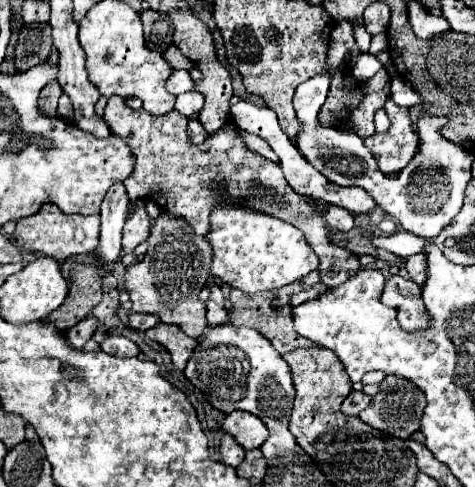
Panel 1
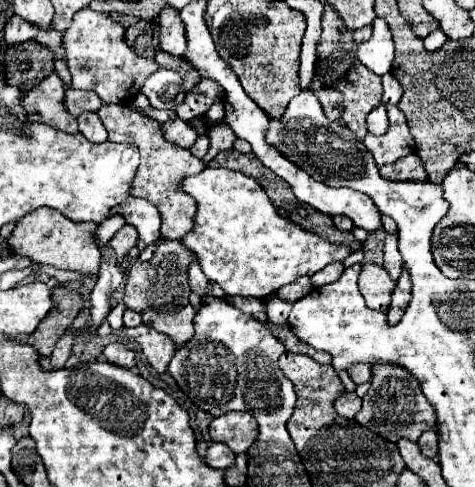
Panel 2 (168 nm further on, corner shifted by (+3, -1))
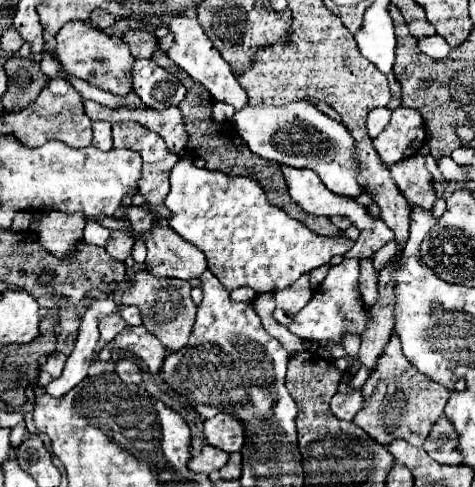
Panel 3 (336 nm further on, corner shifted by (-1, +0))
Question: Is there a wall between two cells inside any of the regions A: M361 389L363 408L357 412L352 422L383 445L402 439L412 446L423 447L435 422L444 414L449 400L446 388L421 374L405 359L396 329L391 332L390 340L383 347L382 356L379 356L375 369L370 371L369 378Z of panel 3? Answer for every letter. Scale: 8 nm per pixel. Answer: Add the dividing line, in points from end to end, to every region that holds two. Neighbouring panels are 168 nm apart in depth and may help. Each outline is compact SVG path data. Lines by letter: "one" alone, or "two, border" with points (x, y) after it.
A: one

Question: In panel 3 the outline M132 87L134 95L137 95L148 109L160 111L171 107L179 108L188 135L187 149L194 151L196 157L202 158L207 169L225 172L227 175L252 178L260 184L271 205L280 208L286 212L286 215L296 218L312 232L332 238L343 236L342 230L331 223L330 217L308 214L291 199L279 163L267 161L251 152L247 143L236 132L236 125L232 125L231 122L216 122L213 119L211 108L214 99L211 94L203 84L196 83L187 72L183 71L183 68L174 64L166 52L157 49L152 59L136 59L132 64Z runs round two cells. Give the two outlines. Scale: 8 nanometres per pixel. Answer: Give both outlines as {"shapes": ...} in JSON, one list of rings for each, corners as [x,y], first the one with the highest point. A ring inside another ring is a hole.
{"shapes":[[[[160,49],[154,52],[152,59],[157,65],[177,76],[182,84],[185,85],[185,89],[187,89],[186,96],[183,101],[179,103],[178,108],[181,112],[181,117],[183,117],[185,131],[187,131],[188,135],[187,149],[194,151],[196,157],[202,158],[206,163],[207,169],[225,172],[227,175],[252,178],[252,180],[256,180],[256,183],[260,184],[260,188],[264,191],[264,195],[267,196],[267,200],[271,205],[280,208],[283,212],[286,212],[286,215],[296,218],[298,222],[305,224],[312,232],[332,238],[343,236],[342,230],[336,228],[335,224],[331,223],[330,217],[308,214],[308,212],[304,212],[302,208],[299,207],[299,204],[296,204],[294,200],[291,199],[279,163],[267,161],[267,159],[256,156],[254,152],[251,152],[247,143],[245,143],[243,138],[236,132],[236,125],[232,125],[231,122],[216,122],[213,119],[211,108],[214,99],[212,99],[211,94],[203,84],[196,83],[195,80],[191,79],[191,76],[187,75],[187,72],[184,72],[183,68],[174,64],[167,53]]],[[[136,59],[132,64],[132,87],[148,109],[158,111],[178,107],[187,92],[177,76],[153,59]]]]}

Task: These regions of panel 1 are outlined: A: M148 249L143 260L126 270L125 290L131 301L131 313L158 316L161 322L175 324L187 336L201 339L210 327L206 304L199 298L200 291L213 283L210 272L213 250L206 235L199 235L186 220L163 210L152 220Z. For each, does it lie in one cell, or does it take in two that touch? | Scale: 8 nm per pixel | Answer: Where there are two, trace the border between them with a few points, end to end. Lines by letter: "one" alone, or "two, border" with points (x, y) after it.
A: one

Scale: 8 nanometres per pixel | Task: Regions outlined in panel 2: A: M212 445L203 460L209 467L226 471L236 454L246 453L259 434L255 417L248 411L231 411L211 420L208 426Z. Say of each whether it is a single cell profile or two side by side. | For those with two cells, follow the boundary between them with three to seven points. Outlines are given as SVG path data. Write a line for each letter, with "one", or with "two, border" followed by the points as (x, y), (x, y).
A: two, border (212, 442), (224, 443), (236, 453)

